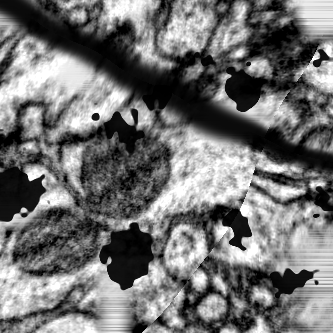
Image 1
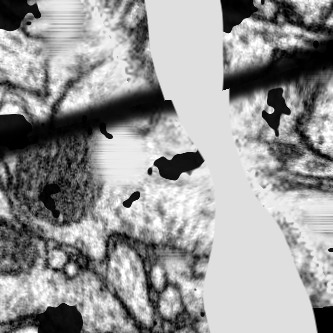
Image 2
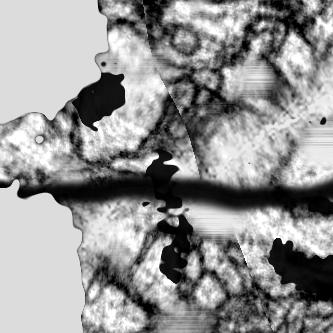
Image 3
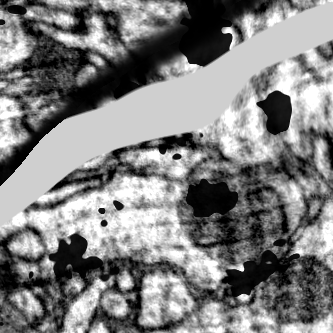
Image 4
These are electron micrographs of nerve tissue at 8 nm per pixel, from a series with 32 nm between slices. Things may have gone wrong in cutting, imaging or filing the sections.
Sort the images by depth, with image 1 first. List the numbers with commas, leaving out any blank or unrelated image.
1, 4, 2, 3

